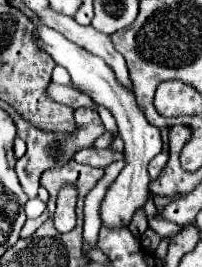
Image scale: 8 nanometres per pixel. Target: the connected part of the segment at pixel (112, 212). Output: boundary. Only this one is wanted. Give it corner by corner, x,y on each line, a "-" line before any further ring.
38,22
38,28
36,28
36,44
42,50
46,50
56,60
56,64
64,66
70,72
72,84
78,90
88,94
96,104
110,110
110,114
116,120
118,136
124,142
126,168
110,184
110,188
108,188
108,192
106,192
106,196
100,204
100,220
102,220
102,226
106,226
106,228
126,228
132,222
134,212
140,210
148,200
150,176
148,176
146,166
162,150
160,130
146,120
142,108
136,104
136,96
116,80
112,68
108,68
108,64
104,64
104,60
100,60
98,56
86,52
84,48
72,44
70,40
64,40
64,36
60,32
54,32
52,28
48,28
40,22

